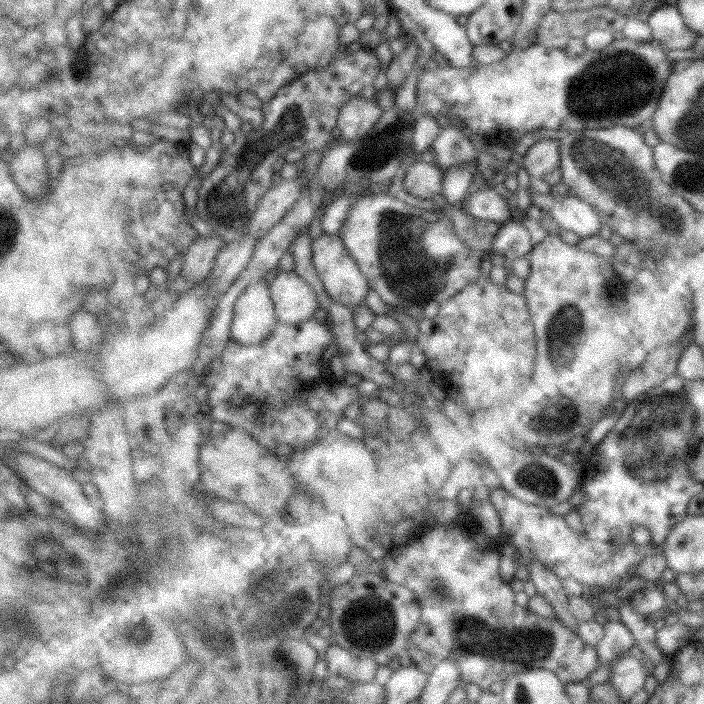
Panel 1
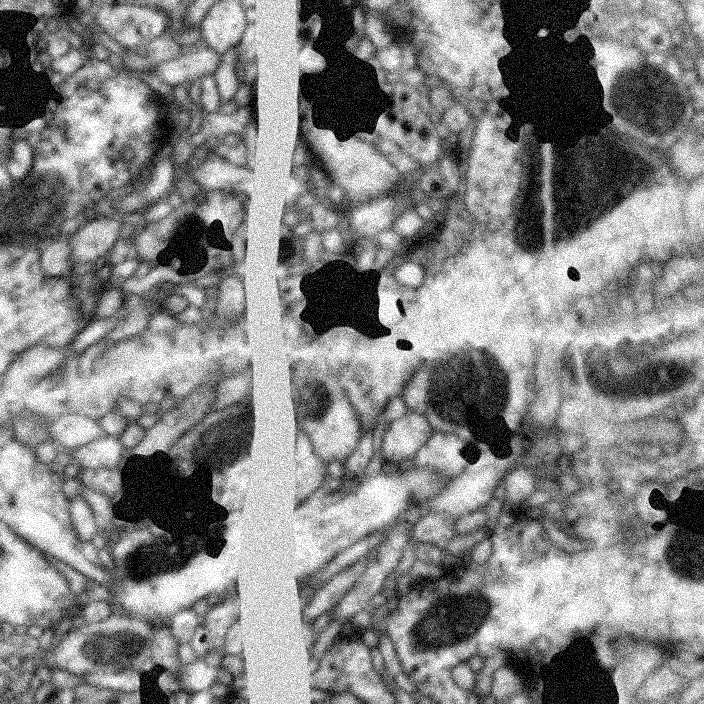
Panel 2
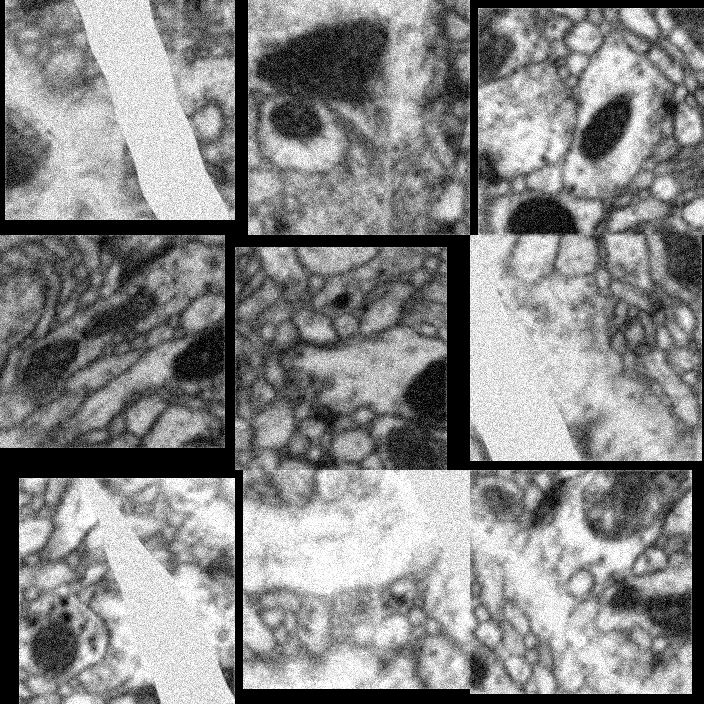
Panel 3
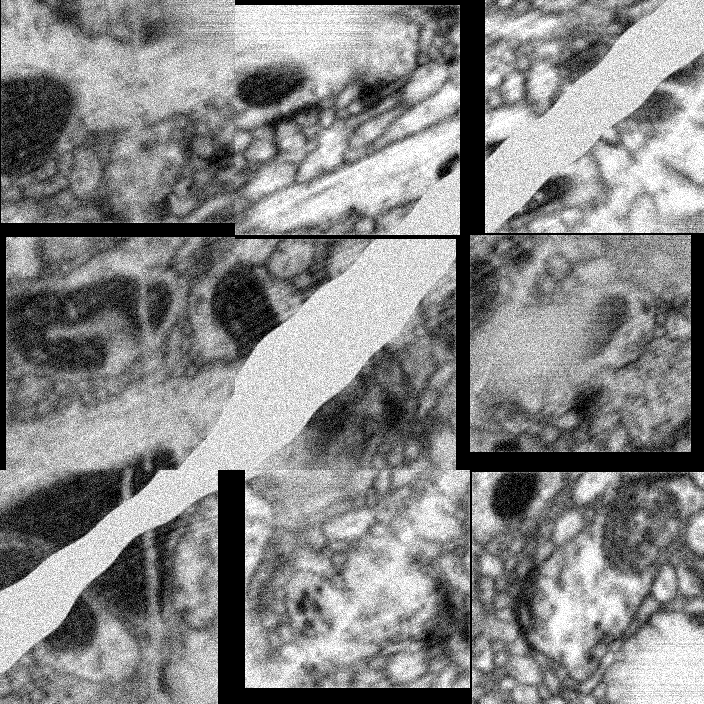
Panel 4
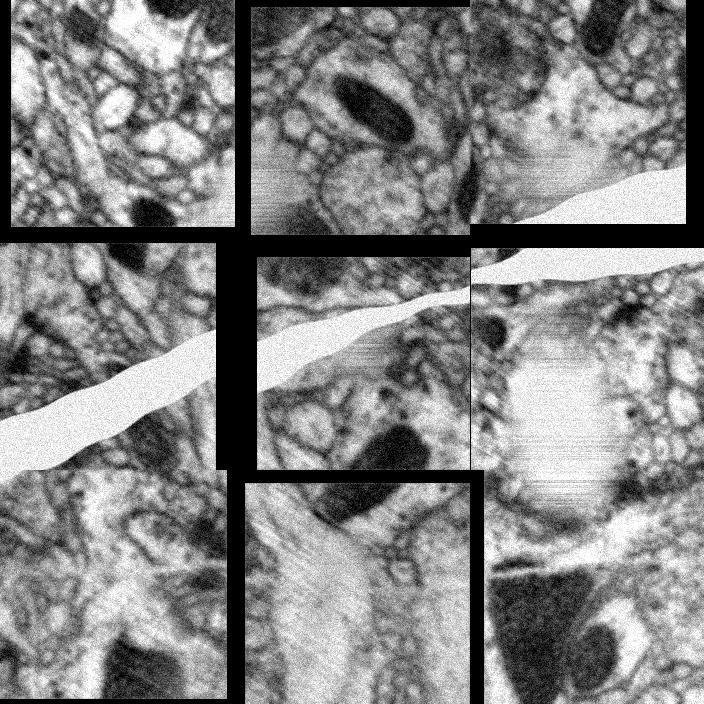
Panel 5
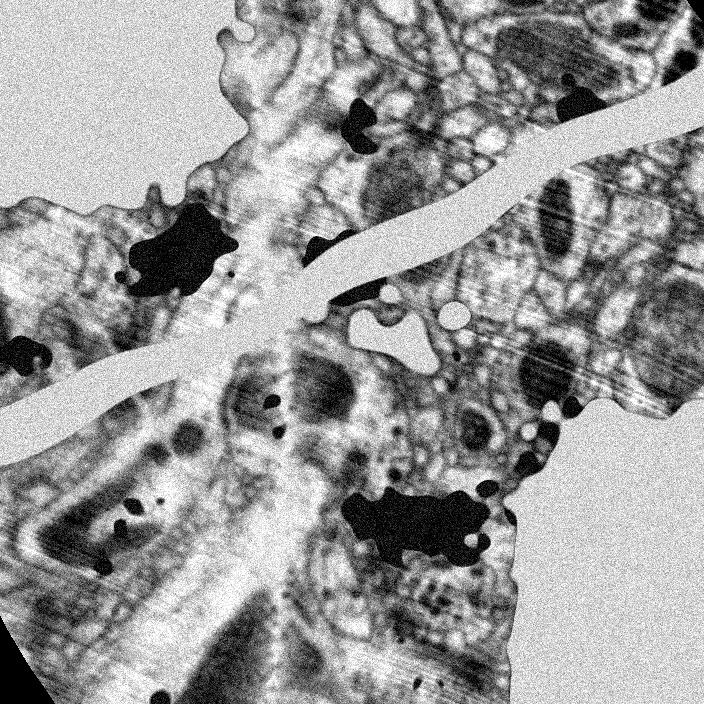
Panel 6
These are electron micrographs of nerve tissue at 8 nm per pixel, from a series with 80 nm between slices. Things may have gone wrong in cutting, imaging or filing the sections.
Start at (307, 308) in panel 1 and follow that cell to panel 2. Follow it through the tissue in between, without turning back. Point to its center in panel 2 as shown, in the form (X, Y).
(402, 436)

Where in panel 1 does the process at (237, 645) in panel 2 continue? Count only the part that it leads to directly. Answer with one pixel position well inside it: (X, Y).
(359, 117)

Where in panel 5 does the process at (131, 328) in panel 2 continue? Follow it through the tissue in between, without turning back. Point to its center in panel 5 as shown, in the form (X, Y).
(438, 183)

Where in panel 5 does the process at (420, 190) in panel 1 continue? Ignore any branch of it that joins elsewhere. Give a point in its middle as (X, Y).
(205, 178)

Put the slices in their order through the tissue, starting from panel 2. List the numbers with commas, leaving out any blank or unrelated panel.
2, 4, 6, 5, 3, 1

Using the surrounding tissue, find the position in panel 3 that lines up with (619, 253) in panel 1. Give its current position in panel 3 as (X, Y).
(676, 77)

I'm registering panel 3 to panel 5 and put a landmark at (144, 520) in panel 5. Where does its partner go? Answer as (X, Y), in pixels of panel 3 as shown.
(226, 113)

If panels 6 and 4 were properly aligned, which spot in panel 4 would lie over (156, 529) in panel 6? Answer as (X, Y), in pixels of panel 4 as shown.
(96, 363)

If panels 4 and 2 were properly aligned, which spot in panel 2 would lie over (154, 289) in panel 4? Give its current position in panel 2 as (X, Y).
(573, 395)

